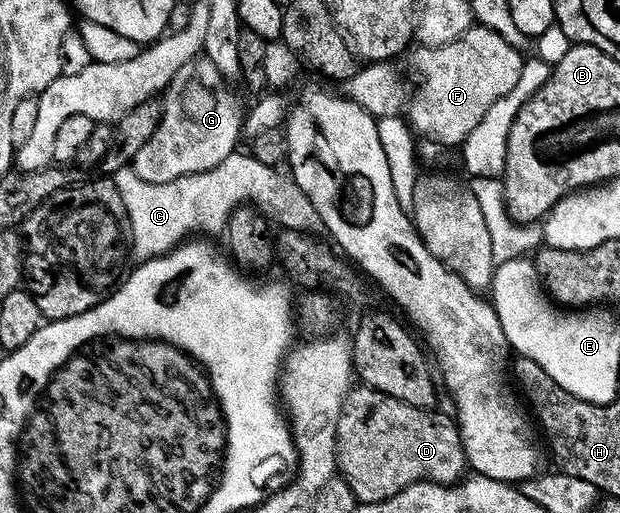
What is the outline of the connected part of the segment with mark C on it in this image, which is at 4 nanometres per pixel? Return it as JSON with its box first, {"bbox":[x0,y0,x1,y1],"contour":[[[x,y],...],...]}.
{"bbox":[111,152,328,260],"contour":[[[233,152],[222,160],[222,164],[214,164],[214,168],[206,172],[178,176],[178,180],[170,180],[166,184],[142,180],[131,165],[111,175],[112,183],[118,188],[118,196],[122,196],[122,204],[126,204],[132,229],[131,253],[135,257],[137,254],[137,259],[147,260],[176,249],[196,235],[223,235],[231,214],[241,204],[251,204],[273,219],[280,218],[279,225],[286,229],[300,230],[313,236],[327,235],[328,229],[326,224],[322,224],[322,216],[318,216],[318,208],[310,204],[302,188],[298,188],[291,177],[284,175],[283,178],[277,167],[254,160],[250,152],[240,153]]]}

